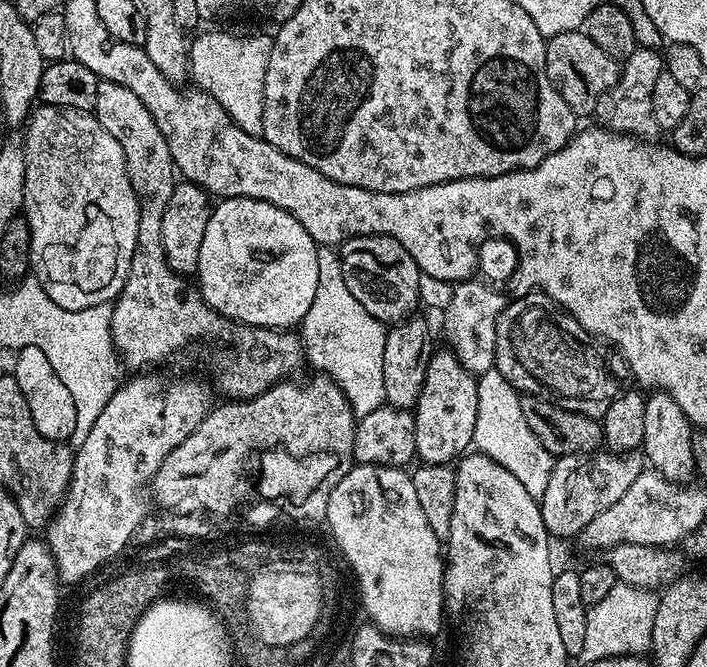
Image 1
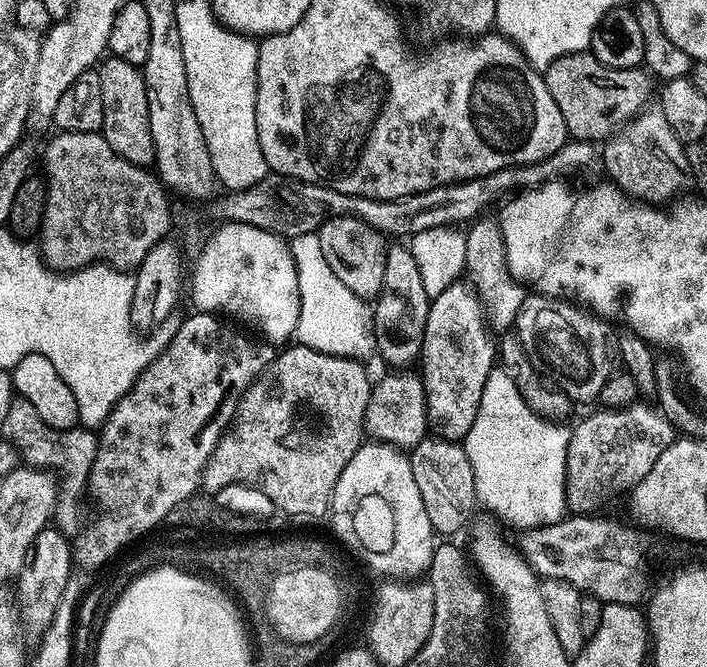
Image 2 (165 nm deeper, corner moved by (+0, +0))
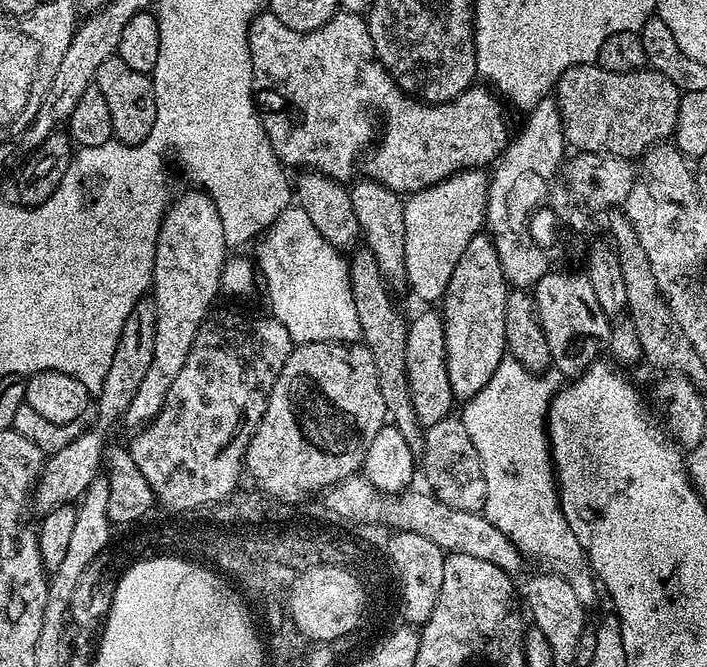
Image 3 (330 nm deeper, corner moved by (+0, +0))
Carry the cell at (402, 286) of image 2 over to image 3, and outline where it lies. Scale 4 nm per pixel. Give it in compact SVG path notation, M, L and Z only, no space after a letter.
M358 180L351 185L350 202L354 206L354 218L358 218L358 226L363 247L374 254L374 262L378 262L378 270L384 275L384 282L389 289L404 288L406 278L406 228L404 226L404 200L401 193L390 190L373 180Z

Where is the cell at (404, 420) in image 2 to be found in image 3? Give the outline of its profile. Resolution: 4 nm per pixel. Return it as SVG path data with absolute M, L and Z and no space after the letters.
M424 310L416 317L408 320L408 333L406 334L406 374L410 402L413 403L414 414L417 415L421 428L434 426L434 422L442 422L453 411L454 397L450 390L450 380L446 374L446 336L444 334L444 317L439 311Z

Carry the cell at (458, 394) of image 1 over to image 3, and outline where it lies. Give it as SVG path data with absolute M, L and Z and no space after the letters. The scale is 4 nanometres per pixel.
M486 234L470 238L454 274L444 291L442 315L446 336L446 374L450 390L457 401L466 402L490 382L498 362L506 354L506 298L510 291L508 279L504 277L502 262L498 262L498 250Z

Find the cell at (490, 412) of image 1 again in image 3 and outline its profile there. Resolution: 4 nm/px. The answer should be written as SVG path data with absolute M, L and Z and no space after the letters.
M505 354L502 362L498 362L498 370L494 370L490 382L486 382L486 386L482 386L482 390L478 390L478 394L474 394L474 398L463 405L462 419L466 434L470 434L470 442L474 442L474 450L478 450L482 474L486 478L486 502L482 514L498 530L502 530L502 534L506 534L506 538L510 538L525 557L533 556L546 563L544 565L554 567L557 573L567 574L570 586L574 586L574 594L578 594L578 602L582 602L585 609L592 610L596 604L598 584L589 571L572 572L582 564L582 553L580 544L573 538L564 513L560 510L548 438L548 409L558 384L544 378L522 366L522 362L513 356Z

